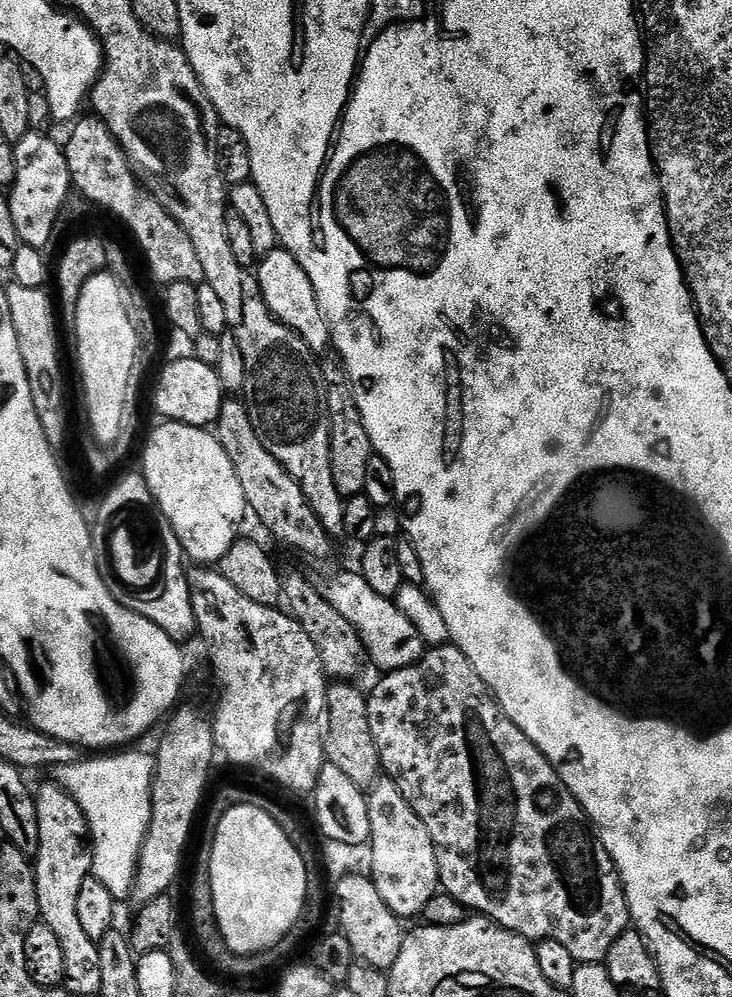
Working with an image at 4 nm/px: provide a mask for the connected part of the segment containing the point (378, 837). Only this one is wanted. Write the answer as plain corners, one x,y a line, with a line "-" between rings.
377,780
367,793
367,798
372,835
372,881
378,886
378,894
382,894
382,902
390,906
394,915
401,918
419,917
440,888
438,858
430,830
426,830
422,818
414,814
410,802
402,798
402,790
398,790
392,780

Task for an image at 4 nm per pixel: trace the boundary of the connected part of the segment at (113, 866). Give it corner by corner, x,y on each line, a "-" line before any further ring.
136,750
100,754
97,760
84,758
78,764
62,766
54,772
55,783
70,793
88,819
88,831
92,834
92,875
106,886
106,890
110,890
117,902
127,901
136,885
136,867
152,817
152,779
156,773
156,758
151,751
132,751

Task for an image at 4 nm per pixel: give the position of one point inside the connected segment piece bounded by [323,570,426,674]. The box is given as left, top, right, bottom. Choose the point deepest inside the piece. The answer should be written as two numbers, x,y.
389,640

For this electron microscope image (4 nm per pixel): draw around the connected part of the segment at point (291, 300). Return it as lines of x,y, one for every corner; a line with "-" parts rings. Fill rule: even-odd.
283,250
268,253
259,264
260,269
255,269
254,275
260,283
264,305
270,309
272,317
297,332
313,352
323,353
323,348
330,344
328,323
318,306
318,298
306,270
302,270
300,263

